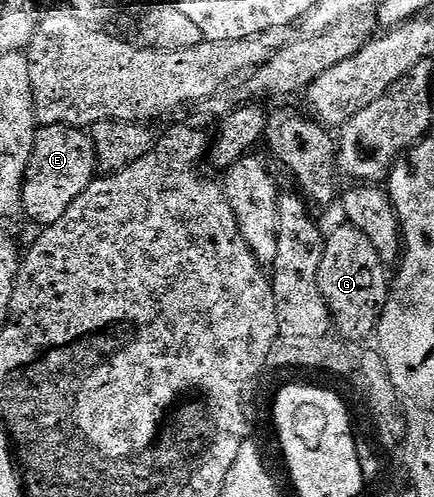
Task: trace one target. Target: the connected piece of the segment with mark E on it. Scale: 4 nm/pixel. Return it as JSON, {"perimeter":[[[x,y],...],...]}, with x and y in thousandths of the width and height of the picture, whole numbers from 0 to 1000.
{"perimeter":[[[92,254],[81,268],[81,290],[71,322],[62,334],[62,352],[53,358],[53,404],[48,423],[90,449],[92,459],[122,453],[150,437],[150,421],[187,396],[187,388],[221,358],[219,302],[207,270],[180,256]]]}

